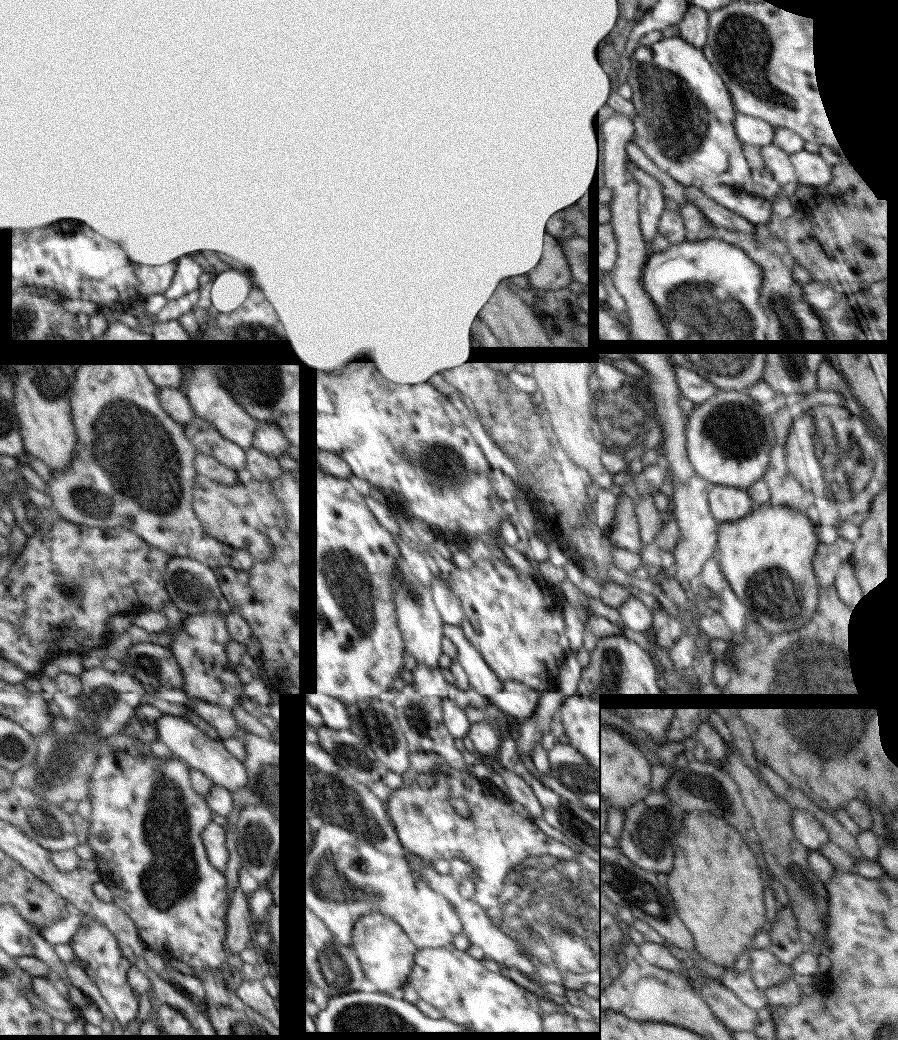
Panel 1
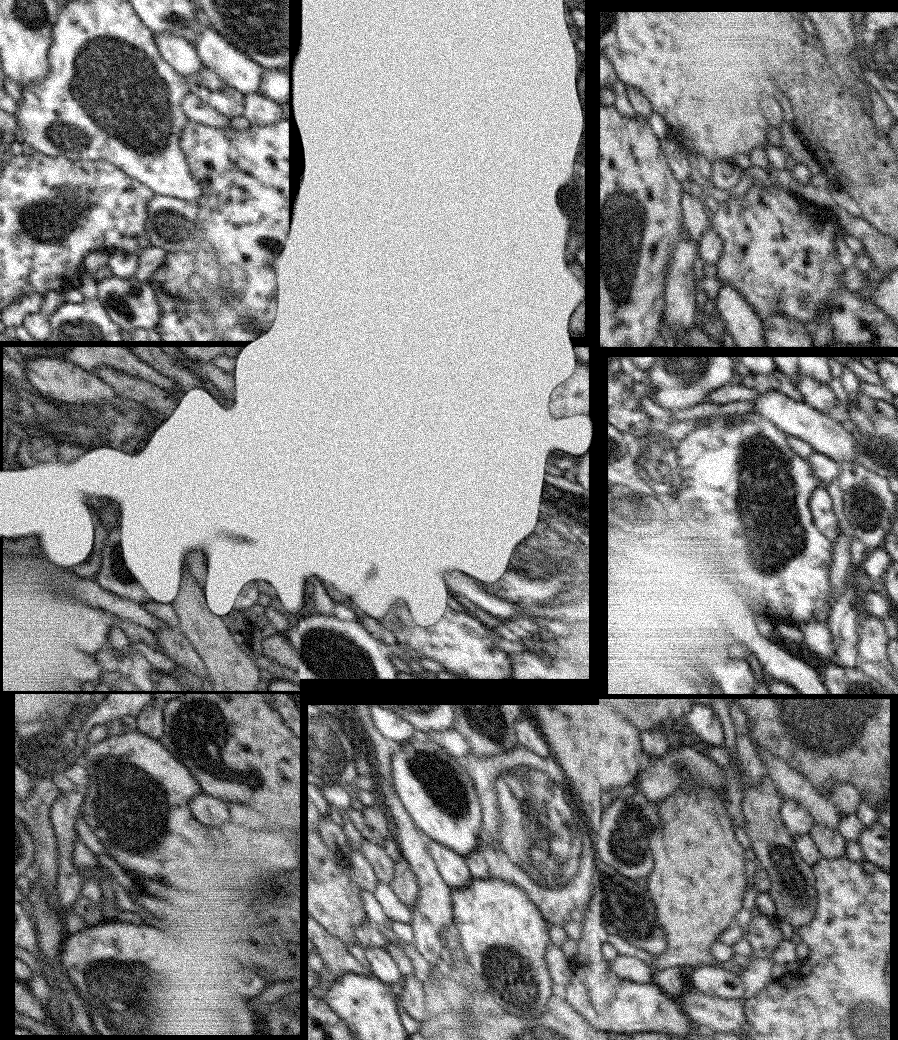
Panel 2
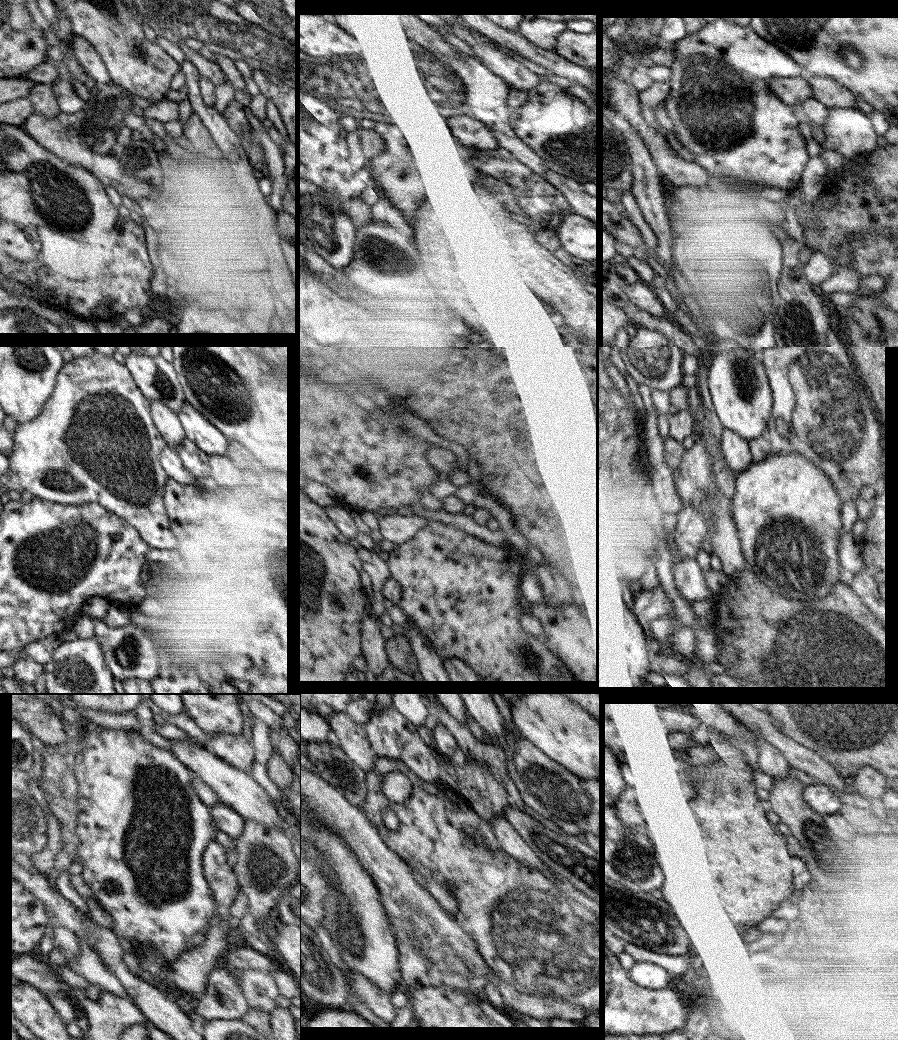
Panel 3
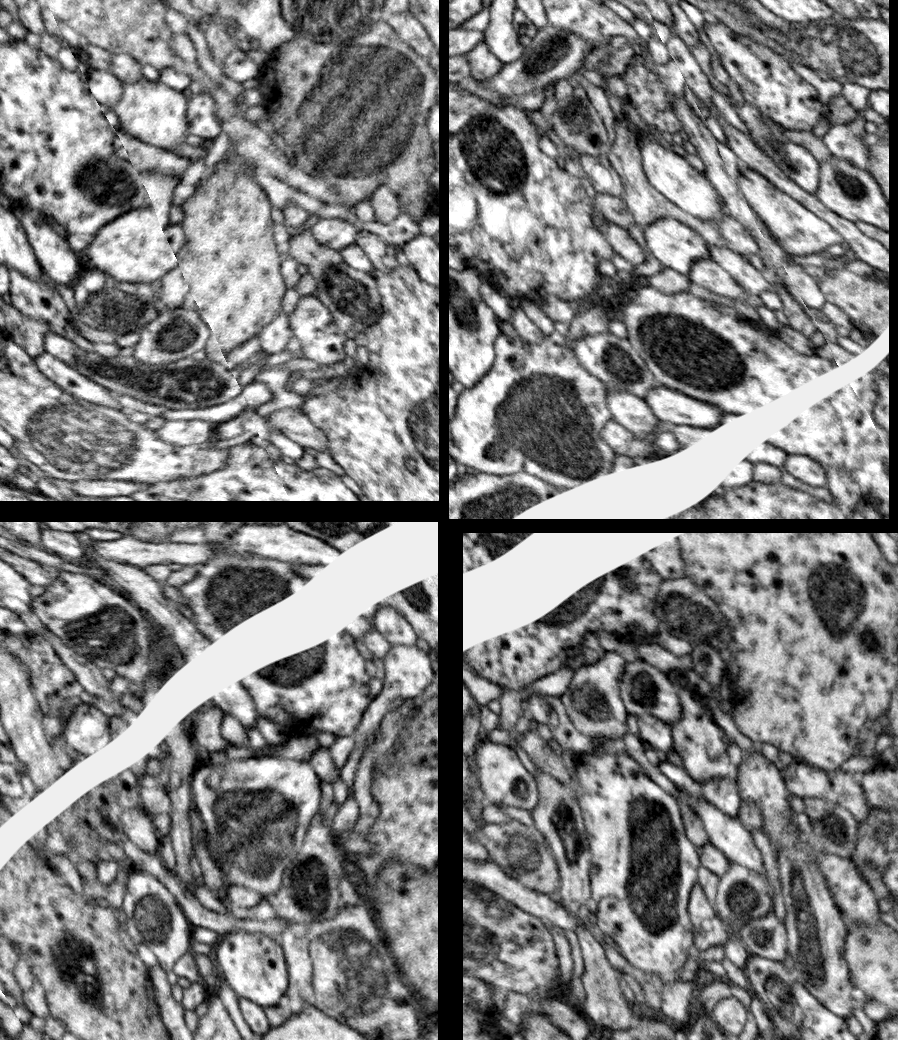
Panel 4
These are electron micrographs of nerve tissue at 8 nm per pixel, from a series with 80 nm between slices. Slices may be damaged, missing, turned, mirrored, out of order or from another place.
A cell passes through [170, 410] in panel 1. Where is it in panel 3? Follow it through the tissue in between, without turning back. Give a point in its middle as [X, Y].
[168, 425]

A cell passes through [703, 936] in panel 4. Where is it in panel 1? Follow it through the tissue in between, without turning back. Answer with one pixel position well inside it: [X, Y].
[214, 839]

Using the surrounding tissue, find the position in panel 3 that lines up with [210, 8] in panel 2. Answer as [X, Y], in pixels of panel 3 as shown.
[183, 373]

